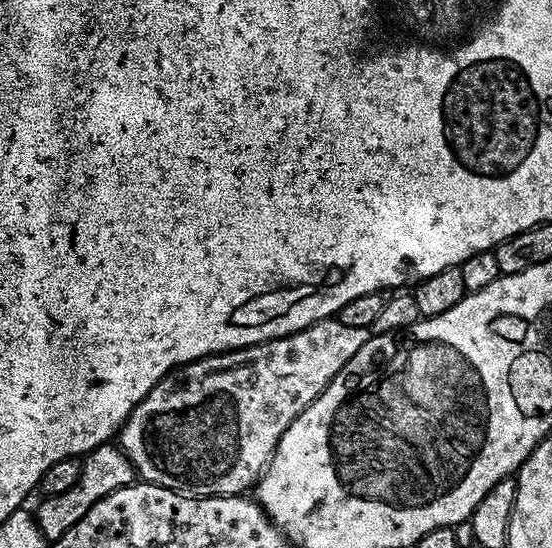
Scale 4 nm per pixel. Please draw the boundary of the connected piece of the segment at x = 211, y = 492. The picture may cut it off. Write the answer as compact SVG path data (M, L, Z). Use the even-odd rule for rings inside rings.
M330 318L315 322L311 326L293 332L289 336L264 340L261 344L253 344L249 348L234 348L232 352L219 352L215 356L205 356L202 360L194 360L191 364L183 364L180 368L168 372L149 391L147 398L143 398L143 402L139 402L139 406L135 406L135 410L131 410L131 414L121 426L119 447L124 452L125 457L133 464L134 473L144 483L158 484L164 488L170 488L173 492L183 492L186 496L196 496L198 498L239 496L248 493L248 488L250 491L257 481L261 479L261 473L269 467L269 462L279 446L279 438L283 438L283 430L287 430L287 426L291 426L291 422L295 422L295 418L299 414L303 414L303 410L307 410L307 406L311 406L311 402L315 402L315 398L319 398L319 394L323 394L323 390L332 382L335 374L339 374L339 370L343 370L343 366L347 366L347 362L351 362L351 358L355 358L355 354L359 354L359 350L363 350L363 346L369 341L370 335L371 332L368 328L343 326L343 322L339 322L336 318Z

